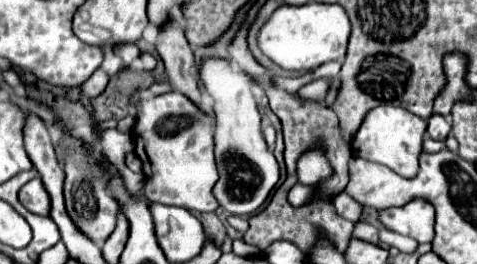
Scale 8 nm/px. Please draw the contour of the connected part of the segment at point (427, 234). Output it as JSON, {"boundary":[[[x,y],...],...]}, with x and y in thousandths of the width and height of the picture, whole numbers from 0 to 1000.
{"boundary":[[[870,754],[845,784],[820,784],[795,799],[803,852],[828,883],[866,898],[874,920],[904,920],[912,792],[887,754]]]}

